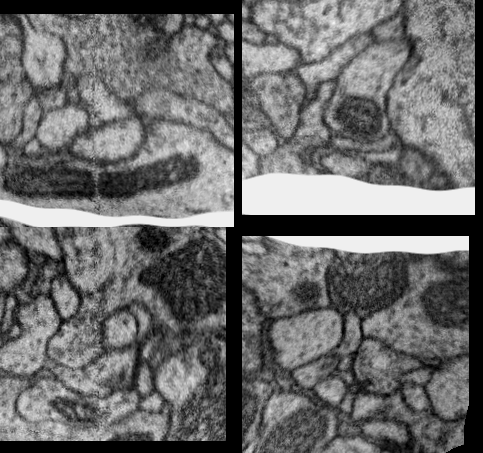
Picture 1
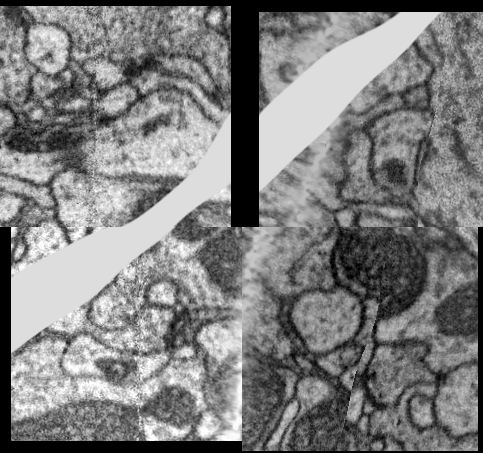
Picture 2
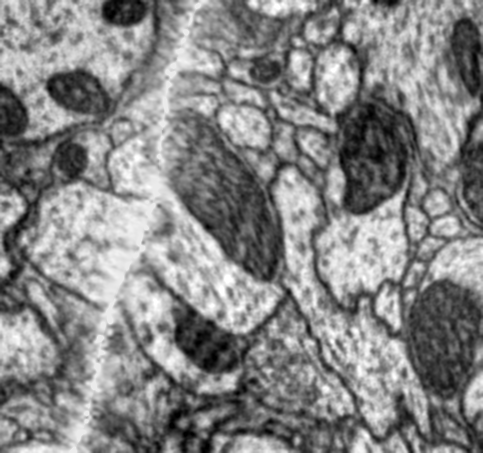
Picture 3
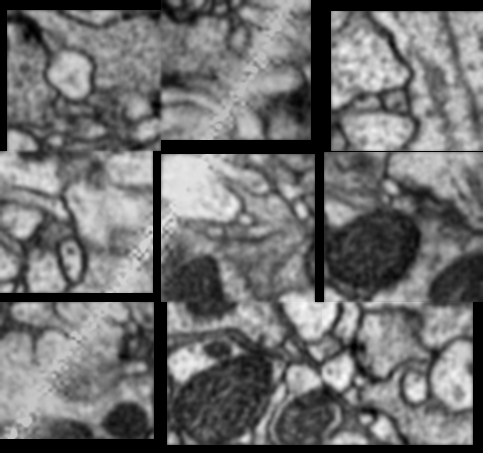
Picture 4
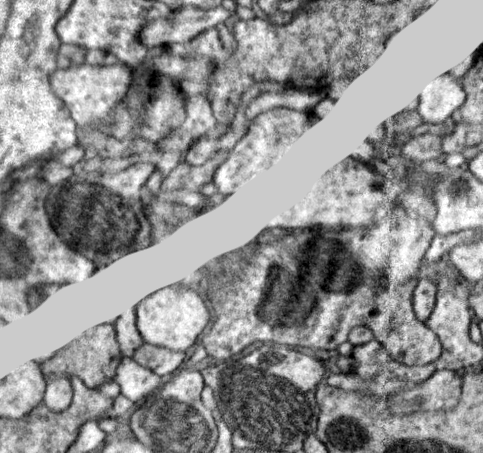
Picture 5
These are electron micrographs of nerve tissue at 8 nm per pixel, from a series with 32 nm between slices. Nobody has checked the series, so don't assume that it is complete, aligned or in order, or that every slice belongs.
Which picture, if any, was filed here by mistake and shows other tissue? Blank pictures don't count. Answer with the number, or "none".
3

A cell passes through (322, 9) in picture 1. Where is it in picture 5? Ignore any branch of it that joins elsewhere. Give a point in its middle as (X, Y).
(105, 15)

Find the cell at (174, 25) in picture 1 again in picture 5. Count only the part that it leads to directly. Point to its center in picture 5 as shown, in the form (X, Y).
(268, 0)

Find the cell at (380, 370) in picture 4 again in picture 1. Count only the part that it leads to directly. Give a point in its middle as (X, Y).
(378, 367)

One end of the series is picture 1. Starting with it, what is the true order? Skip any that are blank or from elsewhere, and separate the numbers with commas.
1, 2, 4, 5

